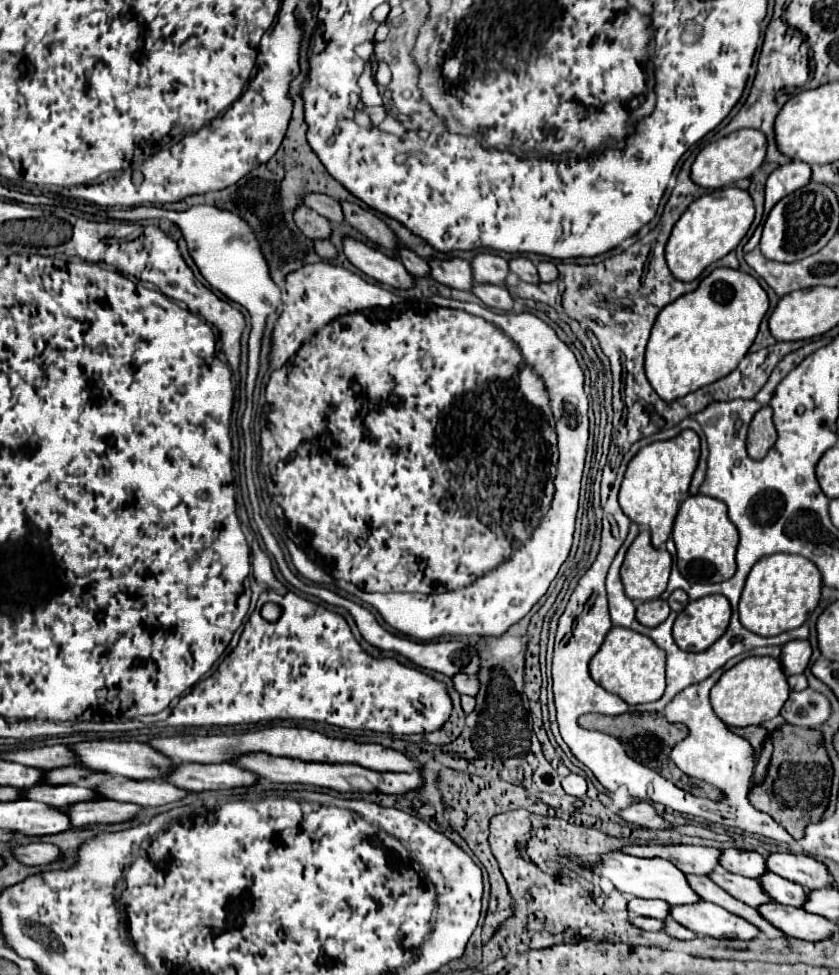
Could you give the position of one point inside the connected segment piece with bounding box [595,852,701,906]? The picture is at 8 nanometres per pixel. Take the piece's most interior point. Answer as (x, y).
(643, 877)

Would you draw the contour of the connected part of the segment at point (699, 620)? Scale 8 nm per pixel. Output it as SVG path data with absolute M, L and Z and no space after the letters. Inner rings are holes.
M721 594L703 596L689 602L677 616L673 638L681 650L703 652L715 644L727 630L731 618L731 604Z

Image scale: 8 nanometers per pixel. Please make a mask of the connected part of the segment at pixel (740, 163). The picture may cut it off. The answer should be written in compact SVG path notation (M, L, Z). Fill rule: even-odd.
M743 128L737 132L731 132L729 136L705 146L699 156L693 162L691 178L695 184L703 188L721 188L727 184L733 184L741 178L749 178L765 160L767 156L767 138L759 130Z

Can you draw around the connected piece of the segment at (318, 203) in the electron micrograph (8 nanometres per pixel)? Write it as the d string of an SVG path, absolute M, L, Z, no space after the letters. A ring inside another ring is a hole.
M309 194L305 200L305 206L313 208L315 212L319 212L321 216L329 218L331 222L335 224L345 224L345 218L343 218L343 210L341 210L341 204L329 196L317 196L317 194Z

